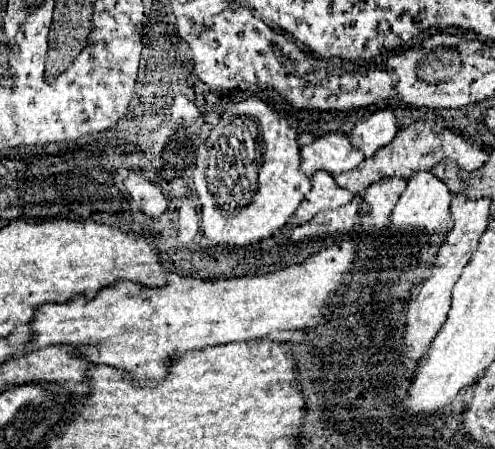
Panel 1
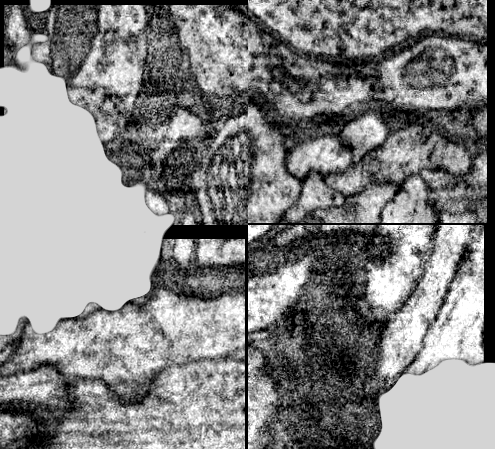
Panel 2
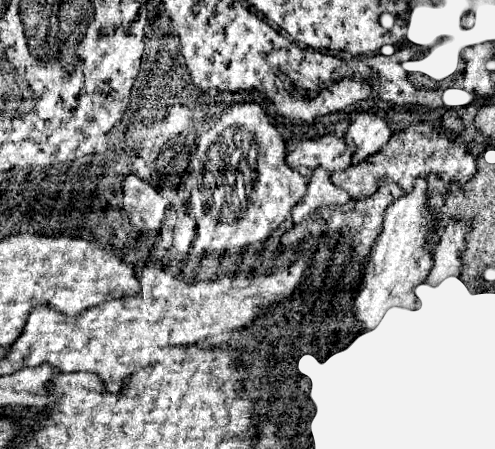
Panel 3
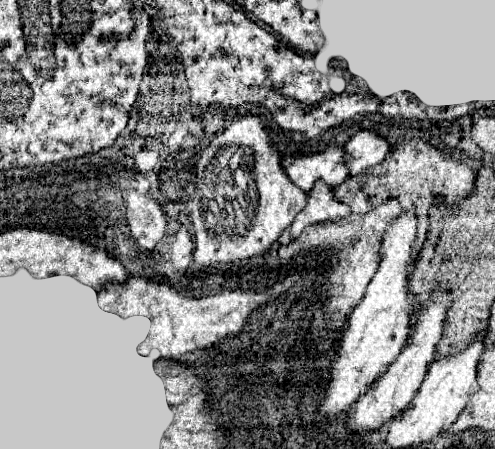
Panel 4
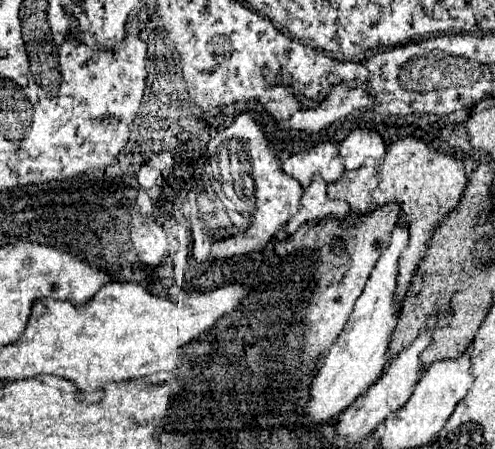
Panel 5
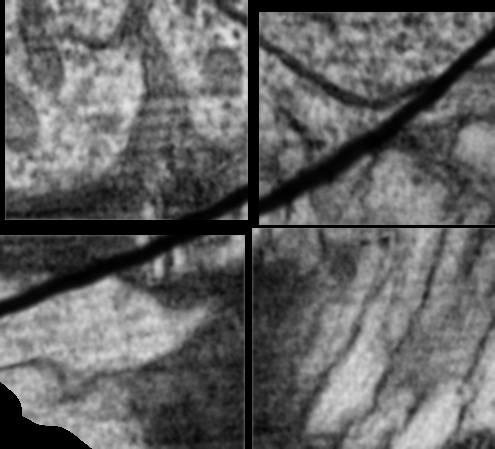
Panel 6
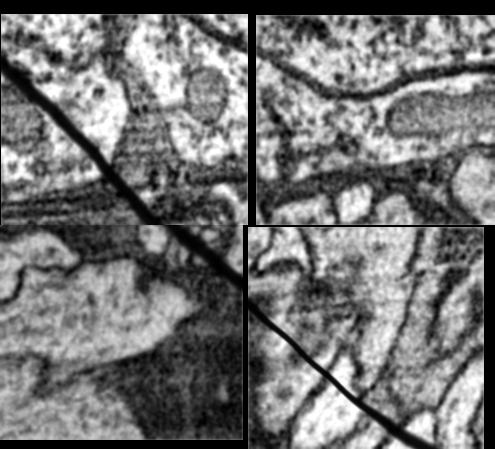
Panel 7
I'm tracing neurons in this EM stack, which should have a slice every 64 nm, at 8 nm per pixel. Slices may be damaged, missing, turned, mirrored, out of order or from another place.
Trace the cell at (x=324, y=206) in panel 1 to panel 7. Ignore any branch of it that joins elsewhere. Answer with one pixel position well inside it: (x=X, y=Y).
(x=289, y=246)

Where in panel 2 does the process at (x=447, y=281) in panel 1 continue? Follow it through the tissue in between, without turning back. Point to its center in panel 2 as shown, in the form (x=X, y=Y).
(x=402, y=340)

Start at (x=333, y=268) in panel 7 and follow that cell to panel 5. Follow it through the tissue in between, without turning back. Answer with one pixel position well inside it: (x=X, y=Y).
(x=428, y=185)

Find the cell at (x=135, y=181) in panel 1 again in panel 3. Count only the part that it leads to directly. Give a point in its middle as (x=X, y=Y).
(x=144, y=203)

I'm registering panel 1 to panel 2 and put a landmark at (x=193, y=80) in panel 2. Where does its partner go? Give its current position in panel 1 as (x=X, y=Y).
(x=190, y=75)

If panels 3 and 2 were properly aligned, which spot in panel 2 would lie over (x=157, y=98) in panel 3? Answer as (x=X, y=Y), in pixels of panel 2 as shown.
(x=162, y=111)

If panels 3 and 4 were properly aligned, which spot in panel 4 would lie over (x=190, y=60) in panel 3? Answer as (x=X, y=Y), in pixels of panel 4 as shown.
(x=192, y=68)

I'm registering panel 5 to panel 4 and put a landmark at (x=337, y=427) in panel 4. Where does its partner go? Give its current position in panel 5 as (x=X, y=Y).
(x=336, y=417)

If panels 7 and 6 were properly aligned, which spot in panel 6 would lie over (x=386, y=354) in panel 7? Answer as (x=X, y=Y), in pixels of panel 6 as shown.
(x=406, y=337)

